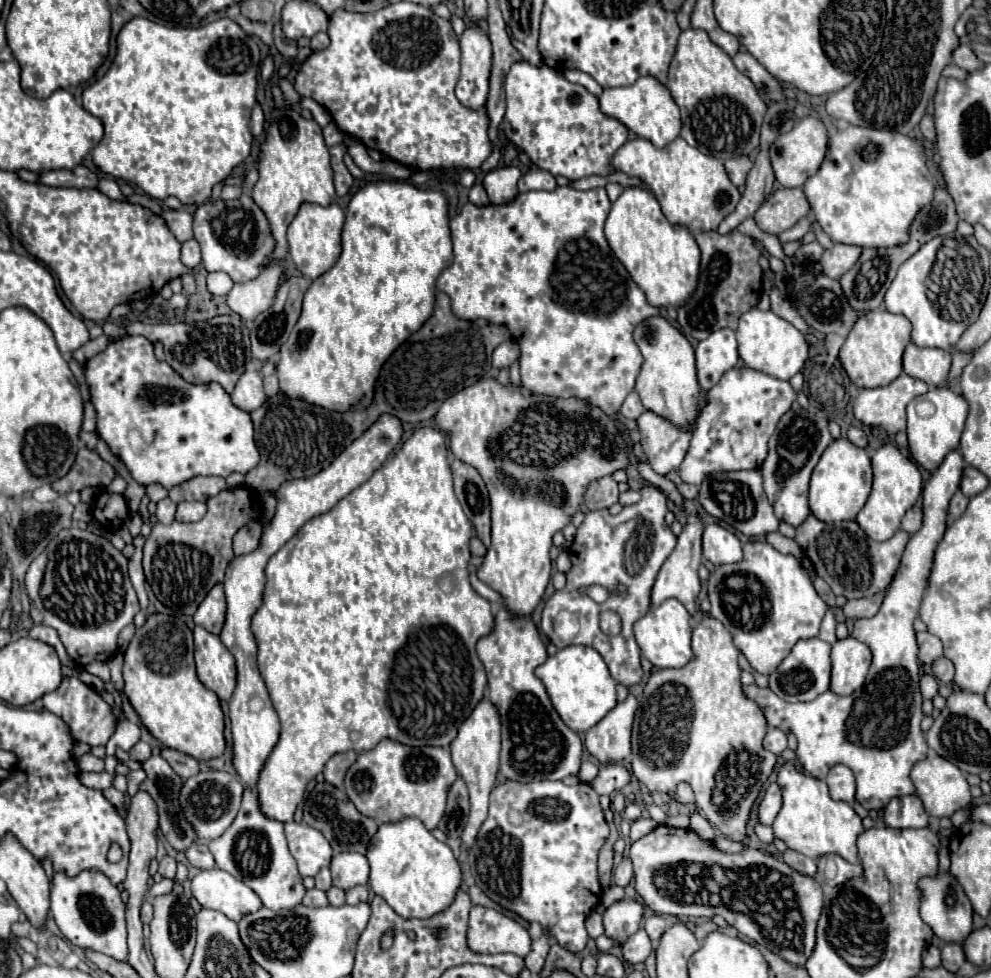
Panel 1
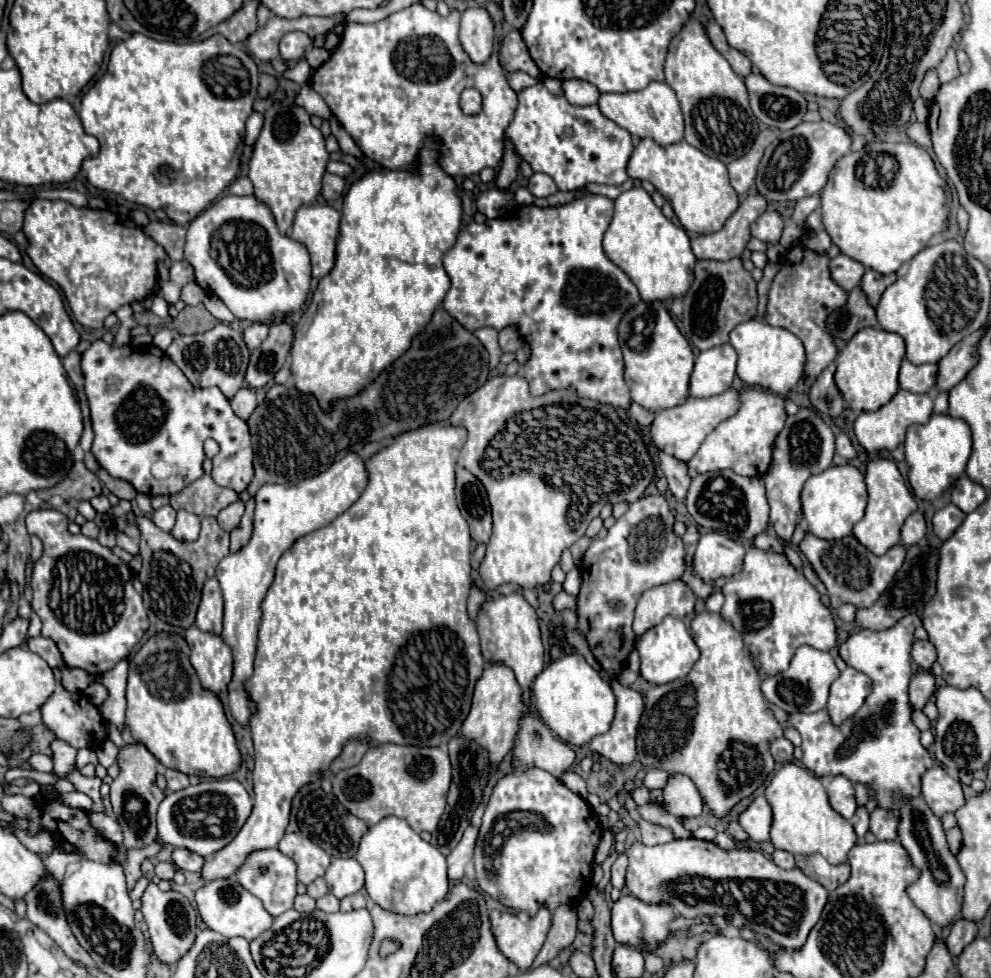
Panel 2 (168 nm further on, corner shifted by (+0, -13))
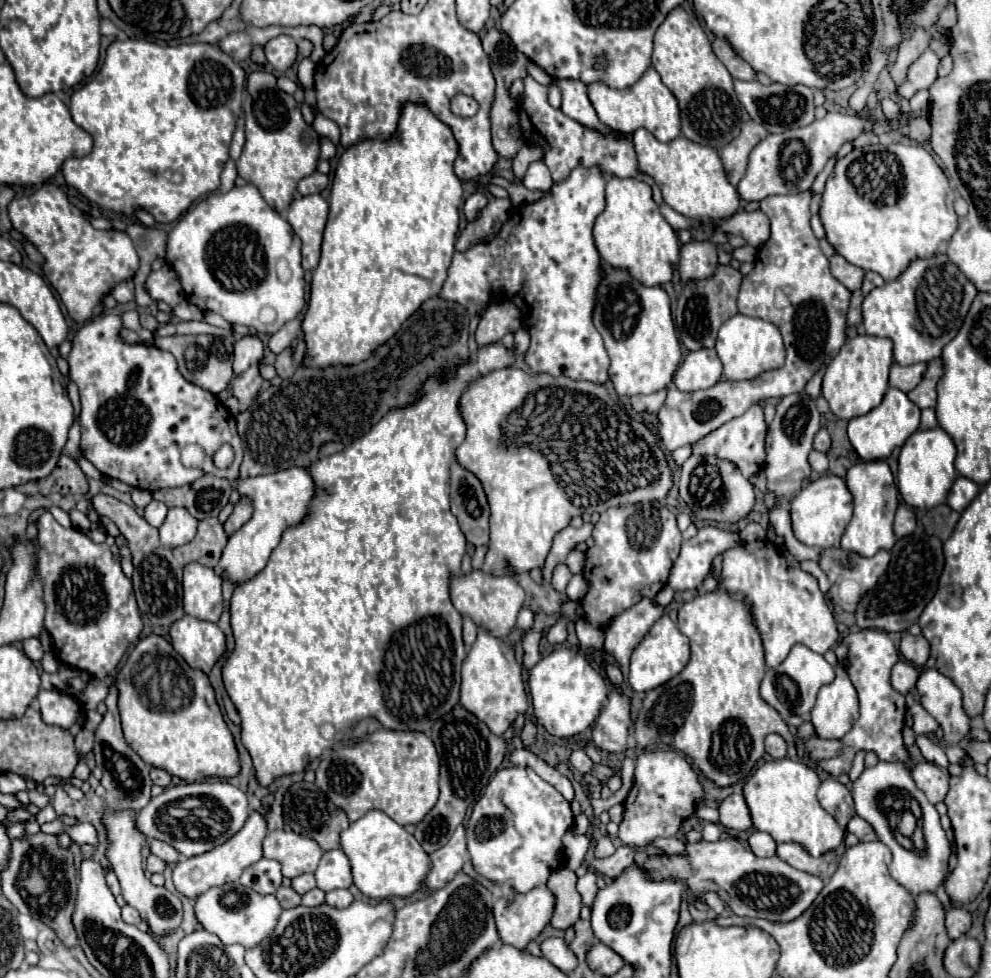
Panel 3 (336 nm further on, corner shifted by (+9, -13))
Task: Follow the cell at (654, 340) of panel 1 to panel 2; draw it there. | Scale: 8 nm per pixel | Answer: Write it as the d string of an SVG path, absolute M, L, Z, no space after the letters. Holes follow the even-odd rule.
M638 302L618 326L620 348L626 362L626 384L632 402L646 410L660 412L684 404L690 396L690 374L694 368L694 354L686 338L672 322L662 302Z

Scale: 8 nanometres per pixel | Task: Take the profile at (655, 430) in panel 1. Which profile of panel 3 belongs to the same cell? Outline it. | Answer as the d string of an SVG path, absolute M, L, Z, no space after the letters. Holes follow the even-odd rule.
M811 190L789 196L767 196L761 200L761 212L771 218L771 234L759 246L759 258L755 260L753 270L743 276L737 298L741 314L763 318L781 330L785 342L785 366L767 370L753 380L719 380L715 386L697 392L681 392L671 384L665 404L659 410L659 436L667 450L697 442L725 422L745 414L751 404L801 392L809 378L825 368L845 344L851 292L835 280L829 270L829 260L821 252L819 240L809 224L809 202Z

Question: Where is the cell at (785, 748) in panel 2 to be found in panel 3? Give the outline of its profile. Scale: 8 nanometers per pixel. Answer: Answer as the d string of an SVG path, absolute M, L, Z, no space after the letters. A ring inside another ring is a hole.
M769 734L765 738L765 750L771 758L785 758L787 756L787 744L779 734Z

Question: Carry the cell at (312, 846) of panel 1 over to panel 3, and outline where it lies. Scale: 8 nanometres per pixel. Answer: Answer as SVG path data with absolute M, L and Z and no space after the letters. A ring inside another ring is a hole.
M271 830L263 838L263 856L277 860L287 878L315 872L323 850L313 838L295 834L293 830Z

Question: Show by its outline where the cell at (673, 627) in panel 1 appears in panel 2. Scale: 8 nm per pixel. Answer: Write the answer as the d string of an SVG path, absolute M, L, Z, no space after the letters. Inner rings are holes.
M666 616L658 626L644 632L638 638L636 650L640 652L640 674L650 684L668 684L668 682L674 682L674 680L686 676L700 656L690 632L686 630L686 624L672 616Z

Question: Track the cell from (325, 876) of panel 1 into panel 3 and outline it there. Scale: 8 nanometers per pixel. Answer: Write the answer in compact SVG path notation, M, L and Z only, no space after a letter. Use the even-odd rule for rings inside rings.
M301 874L297 878L291 880L291 888L297 892L297 894L305 894L309 890L315 888L315 876L313 874Z

